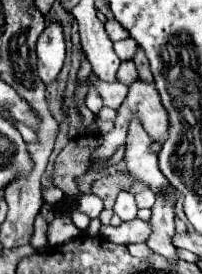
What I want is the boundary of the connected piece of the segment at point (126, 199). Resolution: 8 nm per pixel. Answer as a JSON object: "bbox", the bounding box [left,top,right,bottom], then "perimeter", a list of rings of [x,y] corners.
{"bbox":[113,191,135,221],"perimeter":[[[121,191],[119,197],[117,197],[117,203],[115,203],[113,211],[115,211],[123,221],[131,221],[135,215],[129,213],[129,205],[133,205],[133,203],[135,203],[133,195],[131,195],[129,191]]]}

